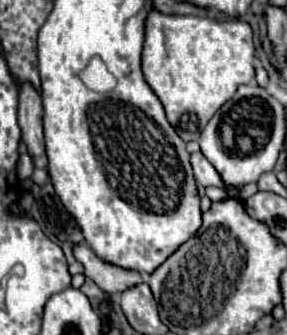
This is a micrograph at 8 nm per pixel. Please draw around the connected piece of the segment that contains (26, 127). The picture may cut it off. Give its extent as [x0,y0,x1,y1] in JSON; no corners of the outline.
[19,83,47,167]

